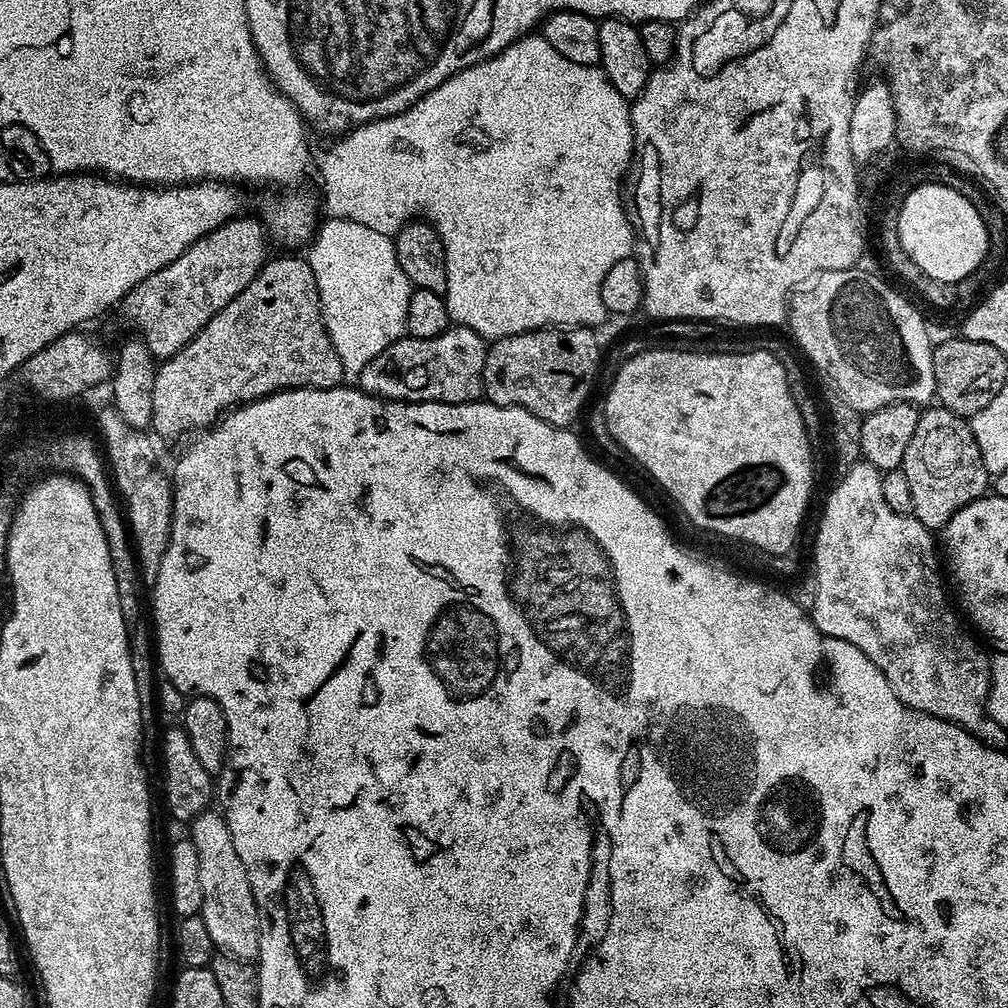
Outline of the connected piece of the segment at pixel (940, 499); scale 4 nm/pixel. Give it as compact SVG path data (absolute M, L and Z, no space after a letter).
M928 406L921 411L914 438L910 438L910 446L906 446L902 470L906 474L906 482L910 482L910 494L914 501L912 515L930 530L943 530L959 508L985 495L990 488L990 474L982 462L971 423L943 406Z

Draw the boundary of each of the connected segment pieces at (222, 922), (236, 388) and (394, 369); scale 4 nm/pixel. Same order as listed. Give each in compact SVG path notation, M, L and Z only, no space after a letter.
M216 810L203 812L191 821L190 828L192 845L198 850L198 882L202 882L200 917L206 922L206 931L223 955L255 961L260 955L260 909L256 907L246 866L242 866L242 858L234 850L234 838L223 815Z
M303 255L280 256L265 262L242 294L218 310L185 348L167 357L157 367L150 428L164 440L176 440L187 432L195 433L215 425L229 410L252 400L261 400L263 396L287 392L289 388L338 388L344 379L342 362L326 334L320 313L314 270L310 270Z
M449 326L441 336L434 338L405 335L366 362L358 384L363 391L382 400L471 404L484 396L484 363L488 349L484 337L459 326Z

